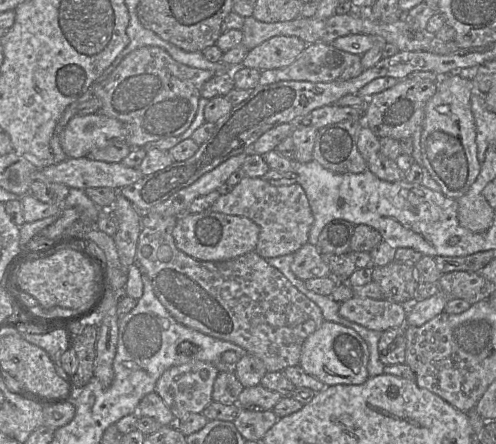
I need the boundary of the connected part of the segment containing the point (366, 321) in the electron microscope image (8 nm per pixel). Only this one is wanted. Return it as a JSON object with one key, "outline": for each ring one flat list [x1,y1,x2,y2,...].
{"outline":[[353,296,339,305,339,314,367,329,384,332,404,327,408,316,407,306,386,299]]}

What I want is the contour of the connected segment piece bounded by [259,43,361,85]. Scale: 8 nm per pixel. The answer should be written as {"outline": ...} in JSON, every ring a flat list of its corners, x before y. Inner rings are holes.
{"outline":[[332,43,307,44,290,65,261,71,259,85,280,81,332,82,338,80,354,61,360,60,361,56,342,51]]}

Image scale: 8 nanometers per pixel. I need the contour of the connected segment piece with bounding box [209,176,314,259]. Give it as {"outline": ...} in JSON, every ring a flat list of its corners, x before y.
{"outline":[[245,176,231,189,223,188,210,211,242,216,259,226,259,238,255,251,264,259,293,254,308,243,314,217,307,196,298,183,273,186,262,178]]}

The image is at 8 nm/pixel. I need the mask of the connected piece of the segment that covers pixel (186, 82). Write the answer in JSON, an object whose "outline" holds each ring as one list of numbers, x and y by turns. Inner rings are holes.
{"outline":[[144,46,128,54,114,71,95,87,94,97,101,101,100,113,115,118,126,126,127,143,132,148,143,148,150,142,179,137,190,127,197,113,201,89,213,75,209,70,177,62,159,47]]}

